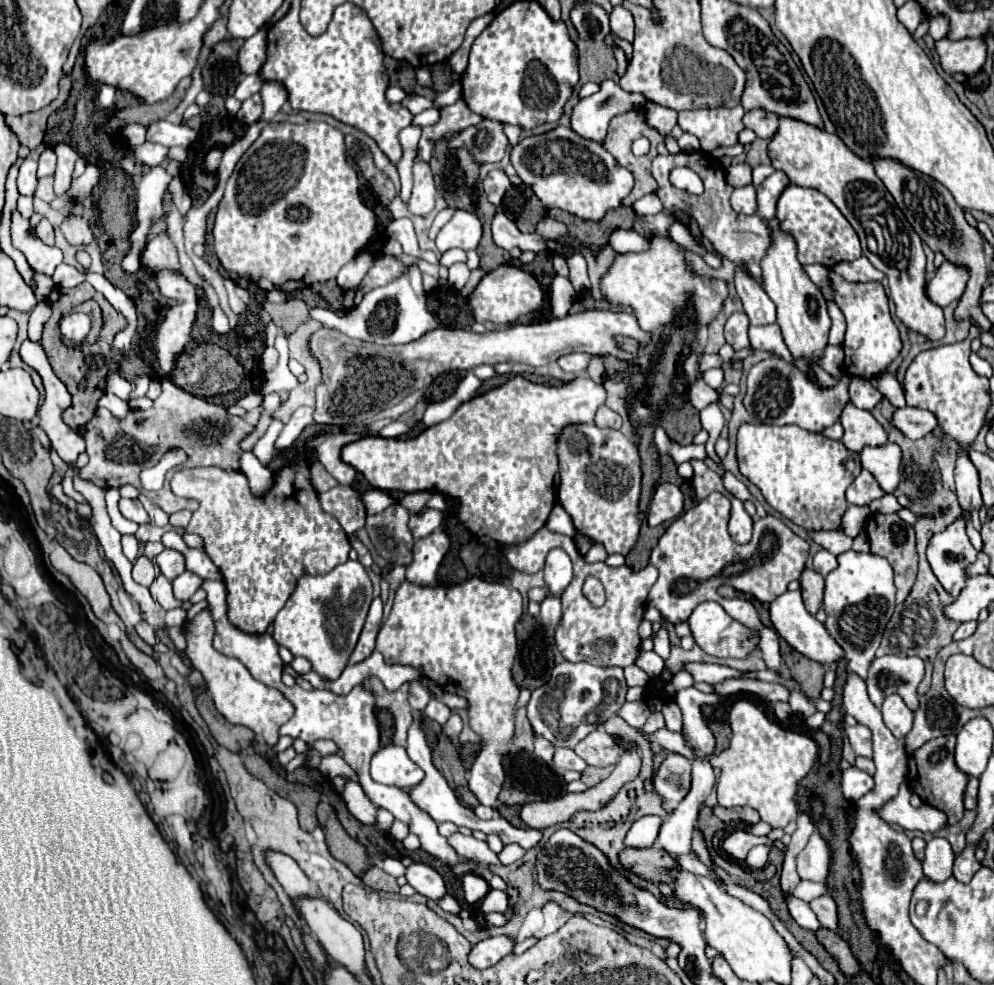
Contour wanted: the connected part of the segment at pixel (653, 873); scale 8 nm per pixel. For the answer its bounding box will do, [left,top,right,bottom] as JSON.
[620,849,680,885]

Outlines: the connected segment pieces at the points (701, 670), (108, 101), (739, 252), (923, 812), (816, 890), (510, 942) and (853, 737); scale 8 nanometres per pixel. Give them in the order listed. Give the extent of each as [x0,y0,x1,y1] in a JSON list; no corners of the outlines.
[[686,663,748,683],[100,85,116,109],[634,151,770,281],[880,783,948,833],[793,881,826,903],[468,937,514,969],[844,725,872,757]]

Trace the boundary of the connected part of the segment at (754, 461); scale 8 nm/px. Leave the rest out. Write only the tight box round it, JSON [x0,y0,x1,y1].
[738,425,862,531]

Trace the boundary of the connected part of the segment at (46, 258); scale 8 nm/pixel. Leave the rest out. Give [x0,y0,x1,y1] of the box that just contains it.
[10,211,62,277]

